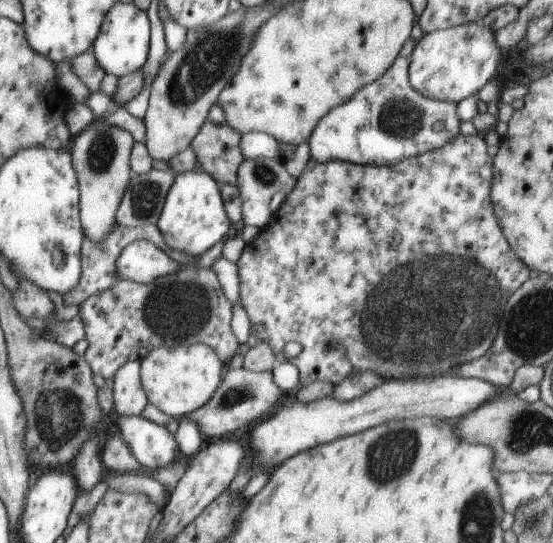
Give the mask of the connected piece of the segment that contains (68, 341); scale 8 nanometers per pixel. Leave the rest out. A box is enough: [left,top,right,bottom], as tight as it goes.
[33,311,87,349]

